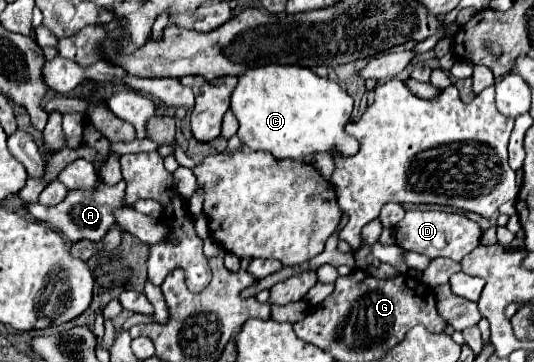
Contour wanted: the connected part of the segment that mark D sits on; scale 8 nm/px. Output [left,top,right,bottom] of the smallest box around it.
[394,211,480,261]

